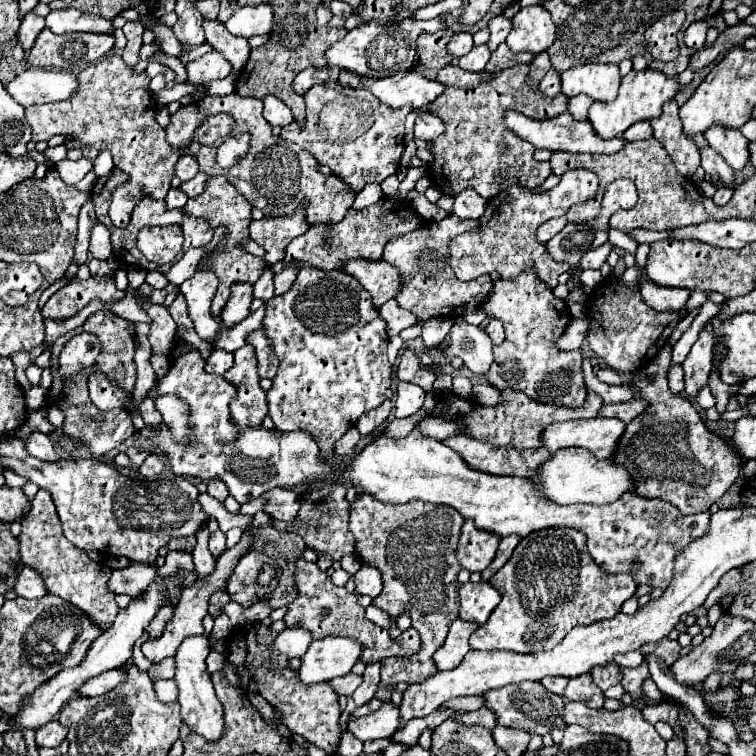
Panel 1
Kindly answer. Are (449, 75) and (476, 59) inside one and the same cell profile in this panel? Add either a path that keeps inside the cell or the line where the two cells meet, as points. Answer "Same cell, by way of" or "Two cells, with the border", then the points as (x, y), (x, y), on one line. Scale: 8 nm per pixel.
Two cells, with the border (458, 66), (469, 72), (479, 73), (480, 71), (485, 70)

